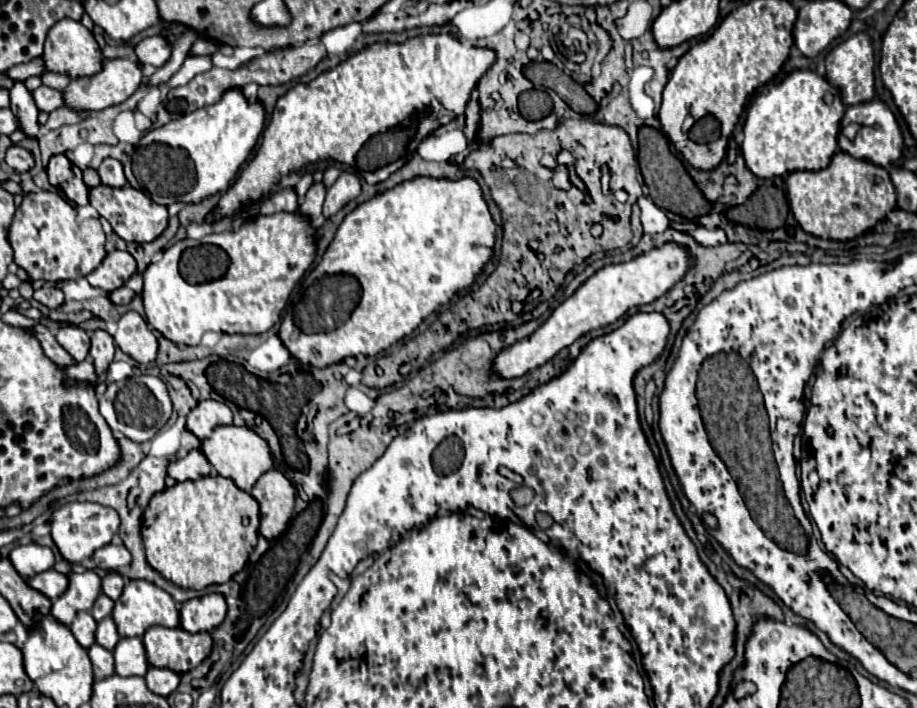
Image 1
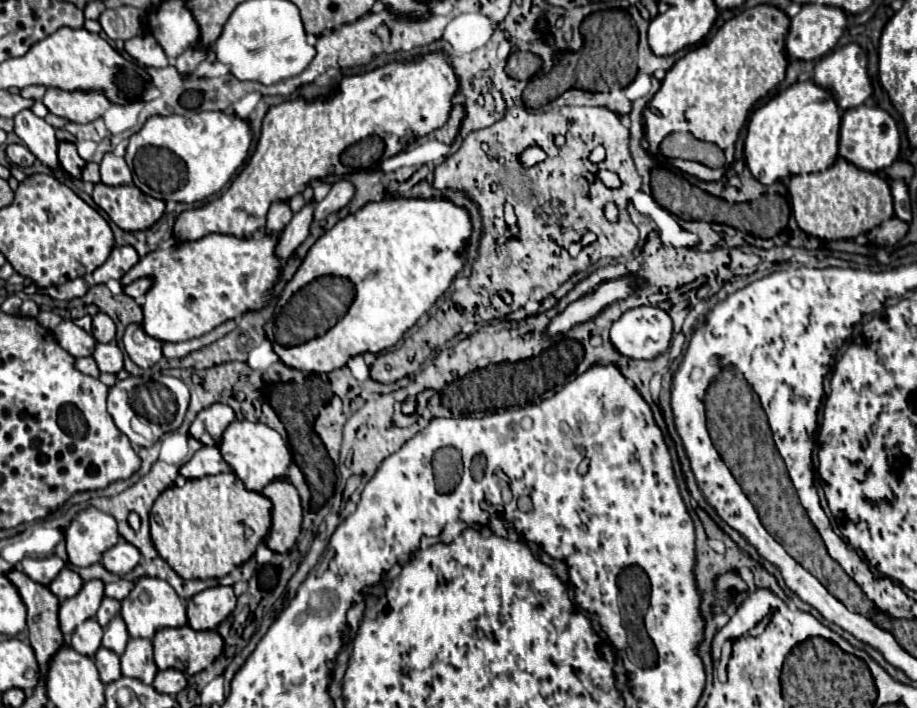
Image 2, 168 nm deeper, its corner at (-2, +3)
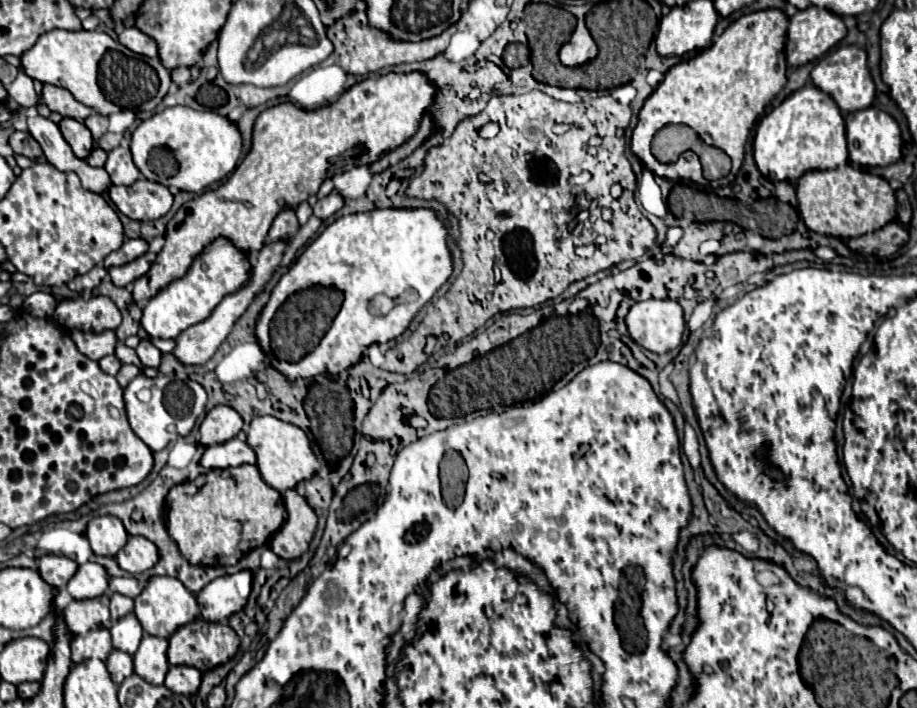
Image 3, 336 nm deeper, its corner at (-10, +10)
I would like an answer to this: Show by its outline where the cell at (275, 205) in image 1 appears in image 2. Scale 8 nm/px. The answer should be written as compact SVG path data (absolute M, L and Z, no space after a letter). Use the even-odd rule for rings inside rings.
M274 203L268 211L268 223L266 223L266 233L268 235L278 235L292 219L292 211L286 203Z

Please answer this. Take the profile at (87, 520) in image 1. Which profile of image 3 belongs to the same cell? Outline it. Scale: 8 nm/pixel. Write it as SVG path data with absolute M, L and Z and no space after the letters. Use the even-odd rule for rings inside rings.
M110 514L92 518L86 526L86 538L92 552L98 556L116 556L116 552L128 540L124 524Z

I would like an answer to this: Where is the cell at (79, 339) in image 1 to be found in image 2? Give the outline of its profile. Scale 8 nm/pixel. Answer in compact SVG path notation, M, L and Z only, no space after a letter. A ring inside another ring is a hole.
M62 321L54 329L54 335L56 335L56 341L76 359L88 357L96 349L96 339L90 333L86 333L82 327L74 325L72 321Z

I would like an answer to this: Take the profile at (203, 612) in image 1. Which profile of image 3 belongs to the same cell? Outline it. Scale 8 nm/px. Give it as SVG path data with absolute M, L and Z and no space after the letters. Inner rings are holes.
M242 570L234 576L220 576L198 592L200 614L208 622L226 624L228 618L246 606L252 574Z

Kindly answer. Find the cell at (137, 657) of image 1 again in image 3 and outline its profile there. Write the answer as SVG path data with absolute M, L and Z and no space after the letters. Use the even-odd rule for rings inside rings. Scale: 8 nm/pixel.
M144 634L138 652L132 656L134 672L150 684L164 684L164 676L170 666L166 658L166 648L168 648L166 638L154 638L150 634Z

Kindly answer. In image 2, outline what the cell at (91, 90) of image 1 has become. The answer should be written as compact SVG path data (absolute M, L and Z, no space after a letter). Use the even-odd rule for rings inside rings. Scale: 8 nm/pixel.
M46 89L42 103L50 113L80 125L102 117L104 111L112 107L102 93L66 93L62 89Z

